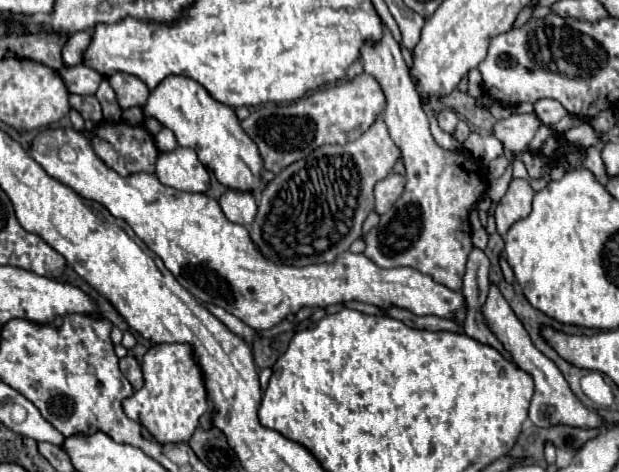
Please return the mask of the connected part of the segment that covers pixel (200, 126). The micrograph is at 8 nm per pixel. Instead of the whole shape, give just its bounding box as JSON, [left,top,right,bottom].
[143,76,263,192]

